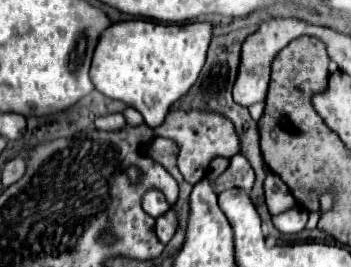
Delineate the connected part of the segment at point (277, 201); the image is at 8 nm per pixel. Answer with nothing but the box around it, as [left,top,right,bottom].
[264,174,296,216]

